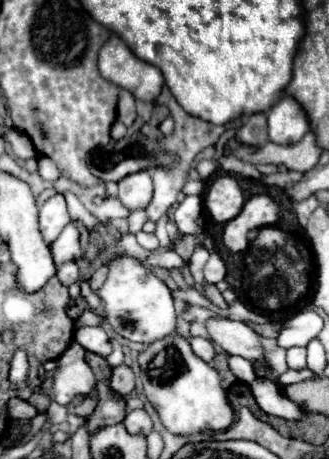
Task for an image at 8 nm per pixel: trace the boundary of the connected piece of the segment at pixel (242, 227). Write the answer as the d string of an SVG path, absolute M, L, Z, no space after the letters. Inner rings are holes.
M253 194L239 216L225 224L225 246L231 250L247 250L257 230L279 222L279 204L269 194Z

